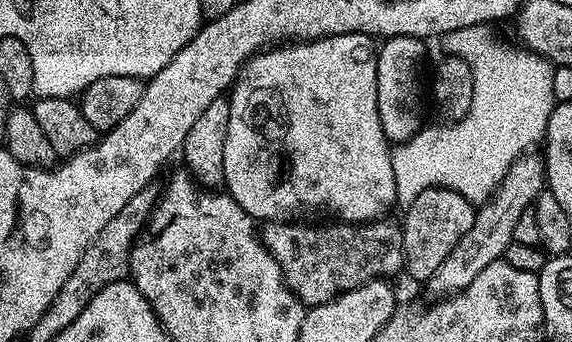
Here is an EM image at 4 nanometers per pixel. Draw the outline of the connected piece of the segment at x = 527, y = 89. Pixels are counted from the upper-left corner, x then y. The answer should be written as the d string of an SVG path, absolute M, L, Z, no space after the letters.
M480 25L457 29L442 36L441 43L447 46L446 54L461 57L469 69L473 69L473 97L469 109L461 118L444 122L444 127L424 126L409 141L394 144L395 197L400 204L411 203L430 187L444 187L461 193L461 197L470 203L482 205L503 184L511 165L528 154L534 143L544 142L549 117L556 105L553 97L555 67L549 60L542 59L522 45L502 43L491 31L494 30L490 26Z

